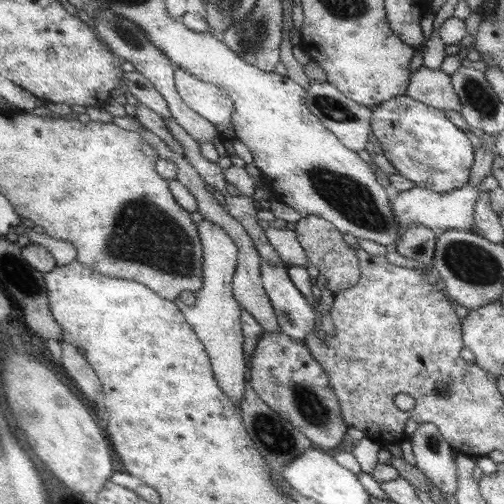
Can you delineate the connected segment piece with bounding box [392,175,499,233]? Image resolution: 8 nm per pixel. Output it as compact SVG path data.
M494 175L486 176L479 186L471 186L468 183L459 190L446 194L437 194L435 191L415 186L405 192L395 193L392 202L395 219L399 222L402 231L416 223L422 223L426 228L438 233L450 229L468 231L475 225L475 206L479 203L481 194L492 193L498 188L499 180L494 178Z

